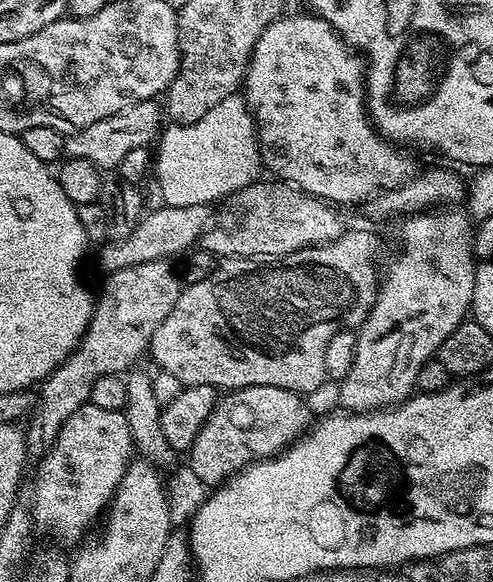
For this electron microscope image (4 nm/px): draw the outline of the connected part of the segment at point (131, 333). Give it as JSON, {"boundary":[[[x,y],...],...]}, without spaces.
{"boundary":[[[155,260],[118,270],[105,279],[108,281],[95,297],[92,317],[79,346],[39,385],[36,408],[24,432],[26,452],[33,461],[39,462],[52,449],[66,418],[89,403],[90,390],[98,378],[127,373],[135,365],[132,363],[151,349],[154,330],[174,310],[182,291],[177,269],[175,272],[172,266],[172,260]]]}

